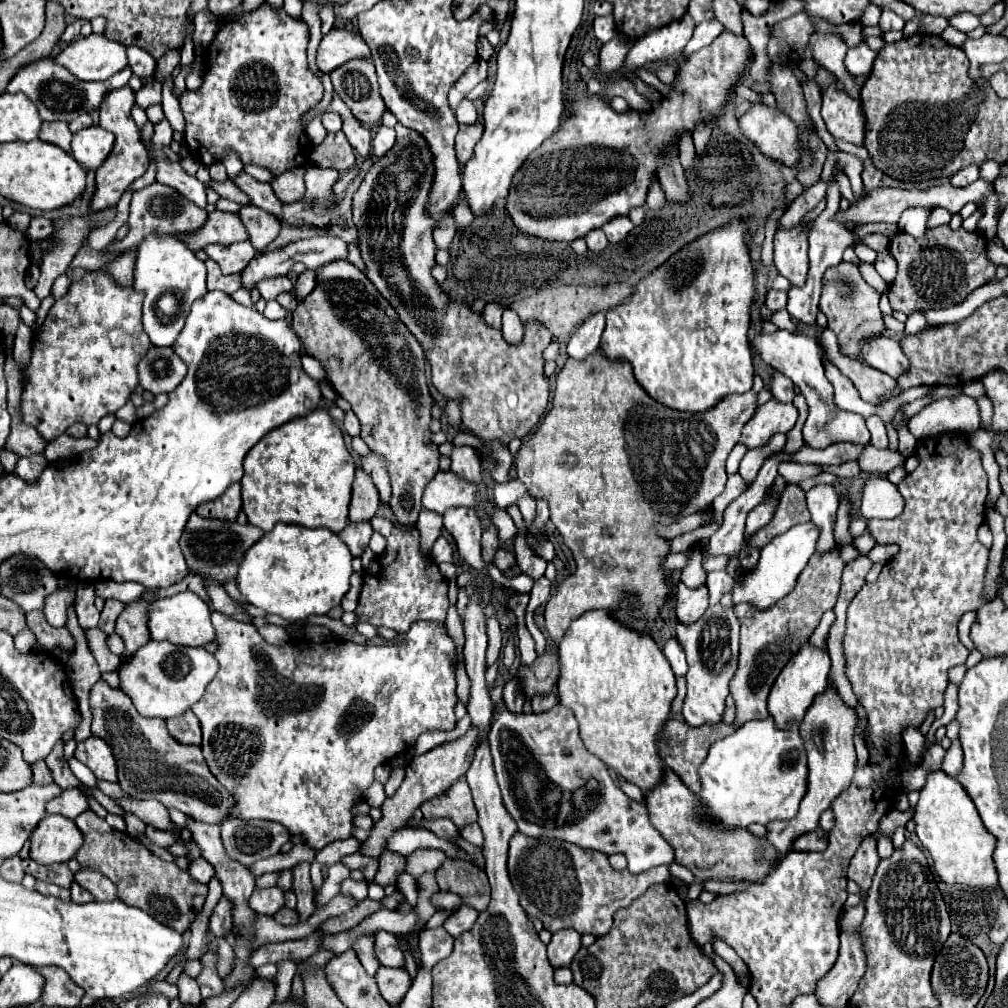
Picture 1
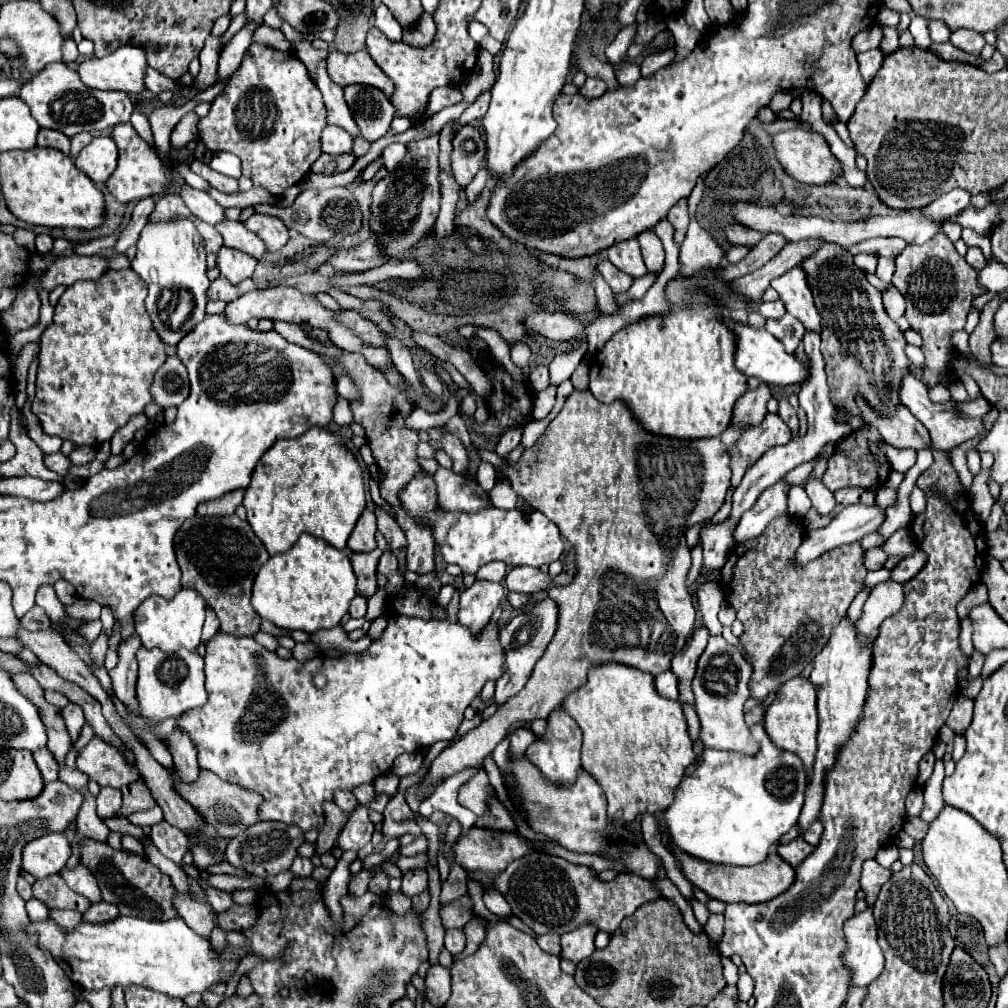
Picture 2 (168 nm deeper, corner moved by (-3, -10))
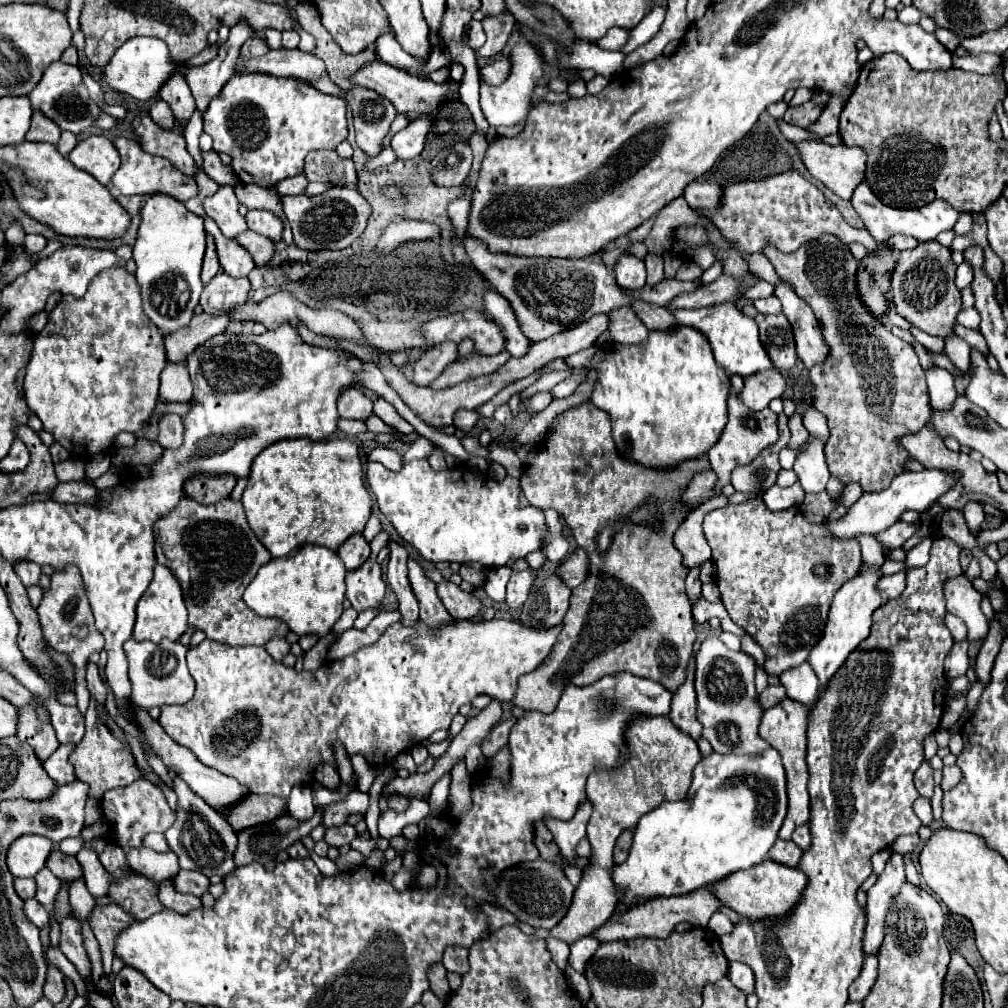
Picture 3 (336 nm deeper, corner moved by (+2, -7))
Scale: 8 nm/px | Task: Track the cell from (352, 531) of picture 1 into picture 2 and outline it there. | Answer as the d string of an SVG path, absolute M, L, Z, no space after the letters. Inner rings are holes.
M373 549L367 553L349 551L349 559L353 563L357 575L357 593L371 597L377 591L377 561L381 557L381 549Z

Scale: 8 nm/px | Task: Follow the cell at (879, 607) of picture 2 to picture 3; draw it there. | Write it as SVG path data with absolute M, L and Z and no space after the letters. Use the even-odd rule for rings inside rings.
M904 572L900 574L892 574L892 576L884 576L880 582L878 582L878 588L880 592L884 594L884 600L892 600L892 598L898 598L906 586L904 582Z

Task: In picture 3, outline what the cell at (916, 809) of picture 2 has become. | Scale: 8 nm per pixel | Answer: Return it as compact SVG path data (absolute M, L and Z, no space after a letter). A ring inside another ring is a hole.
M924 796L916 798L916 802L914 802L914 812L916 812L916 816L922 820L924 826L932 826L934 818L932 818L932 806L930 806L930 800L928 800L928 798L924 798Z

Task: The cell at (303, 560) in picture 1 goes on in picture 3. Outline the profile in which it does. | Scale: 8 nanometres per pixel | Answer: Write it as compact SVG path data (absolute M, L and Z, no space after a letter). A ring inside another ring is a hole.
M304 544L294 554L272 558L268 564L264 564L264 568L260 568L256 578L248 584L244 602L258 616L286 622L298 636L326 636L344 610L344 578L346 568L336 552L318 544Z

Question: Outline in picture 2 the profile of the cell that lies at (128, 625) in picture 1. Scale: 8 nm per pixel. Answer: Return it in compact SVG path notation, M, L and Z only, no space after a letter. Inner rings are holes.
M131 635L129 639L119 643L119 663L115 669L109 671L113 681L113 693L119 697L123 705L137 711L137 699L135 699L135 681L137 681L137 651L143 647L141 639L137 635Z

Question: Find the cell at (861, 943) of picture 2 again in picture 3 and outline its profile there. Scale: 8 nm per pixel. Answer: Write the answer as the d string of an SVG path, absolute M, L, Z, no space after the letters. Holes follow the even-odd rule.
M892 854L886 862L884 872L878 876L878 882L868 890L868 924L864 932L864 954L876 954L882 940L884 940L884 928L886 928L886 914L892 906L894 896L900 894L902 884L906 882L904 874L904 856Z

